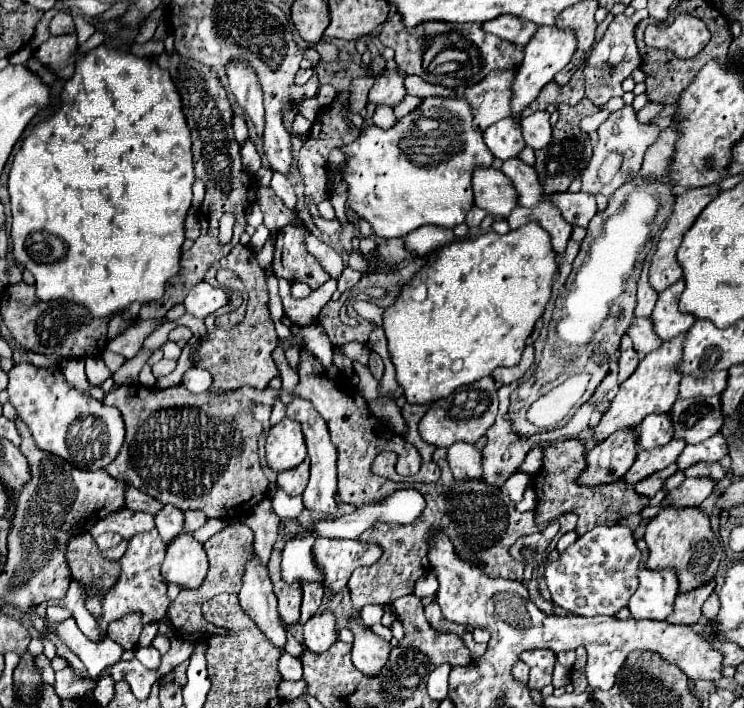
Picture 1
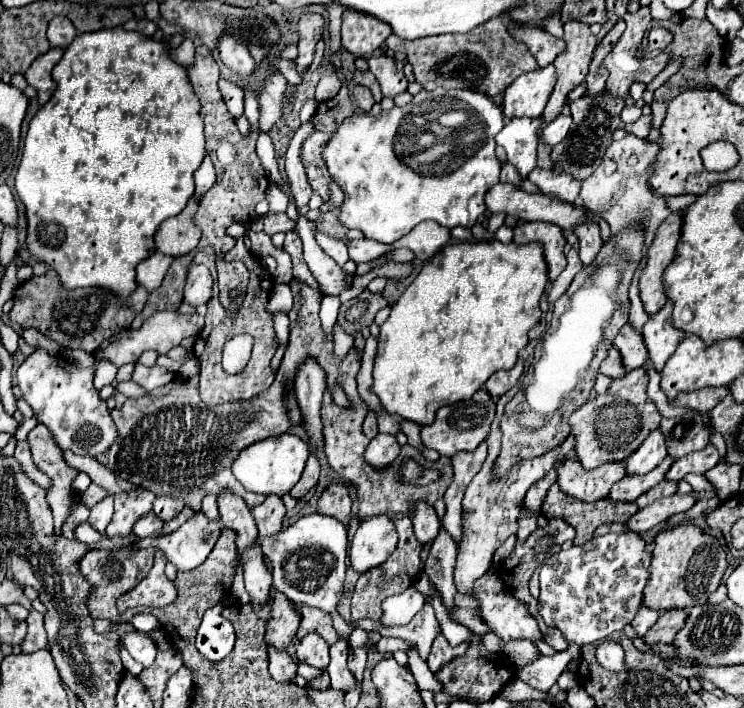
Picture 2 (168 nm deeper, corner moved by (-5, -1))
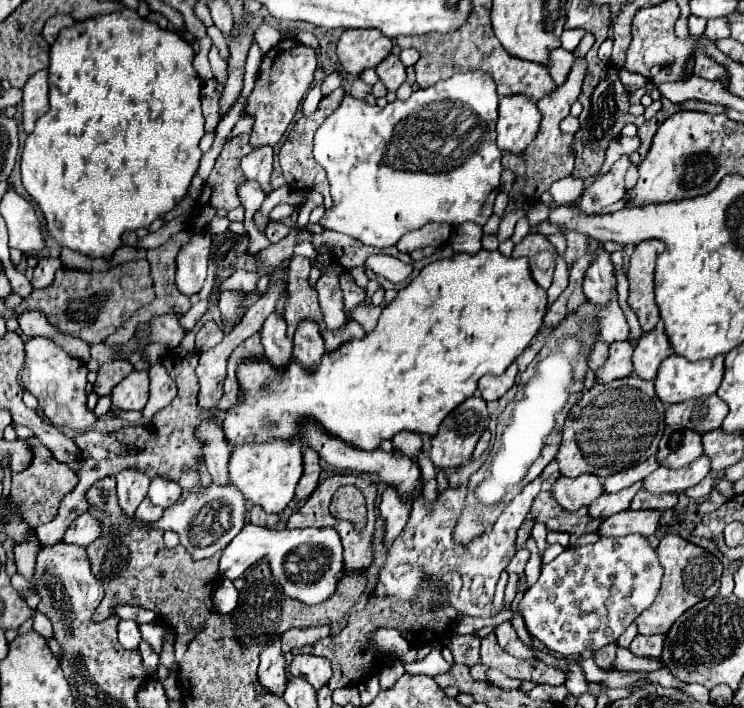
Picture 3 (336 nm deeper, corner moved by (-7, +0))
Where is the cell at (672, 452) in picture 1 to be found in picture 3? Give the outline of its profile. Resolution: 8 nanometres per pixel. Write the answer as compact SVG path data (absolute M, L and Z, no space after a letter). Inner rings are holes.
M642 482L626 488L626 490L620 490L616 494L602 494L600 498L596 498L590 506L588 506L588 514L592 518L608 518L612 514L618 514L622 510L628 510L632 498L636 496L636 492L642 488Z

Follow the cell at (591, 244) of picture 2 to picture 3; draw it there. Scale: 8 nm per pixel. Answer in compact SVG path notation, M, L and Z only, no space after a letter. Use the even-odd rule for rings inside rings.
M590 240L588 252L596 254L596 260L584 276L584 294L586 294L588 302L598 306L596 320L598 320L598 328L600 328L600 338L608 344L628 340L630 326L626 322L622 308L618 306L616 276L612 272L610 254L600 248L598 240Z

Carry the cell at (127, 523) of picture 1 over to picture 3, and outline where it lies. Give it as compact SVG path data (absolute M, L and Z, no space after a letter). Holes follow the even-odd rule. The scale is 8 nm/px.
M122 470L116 474L116 482L118 482L120 506L128 516L132 516L136 512L138 504L148 494L150 478L146 474L142 474L140 470Z

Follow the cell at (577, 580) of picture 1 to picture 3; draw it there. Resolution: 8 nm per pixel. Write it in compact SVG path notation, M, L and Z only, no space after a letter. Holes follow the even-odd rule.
M638 534L602 538L582 548L566 548L540 572L538 582L526 590L518 608L490 616L492 628L520 614L528 632L548 650L570 656L584 650L600 650L630 626L654 602L660 590L662 566L656 550Z

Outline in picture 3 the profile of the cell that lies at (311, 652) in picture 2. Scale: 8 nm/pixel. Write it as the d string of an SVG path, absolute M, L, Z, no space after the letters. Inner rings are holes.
M298 654L292 658L288 666L288 678L296 678L296 676L306 678L318 690L328 684L332 676L332 668L326 658L318 658L312 654Z

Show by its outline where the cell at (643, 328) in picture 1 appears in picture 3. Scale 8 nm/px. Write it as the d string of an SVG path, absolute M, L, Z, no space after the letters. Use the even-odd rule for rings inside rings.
M614 342L614 344L610 344L608 360L600 368L600 372L594 372L596 382L606 384L606 382L612 382L616 378L630 376L630 372L632 372L632 366L630 366L632 350L634 348L632 348L630 342Z

